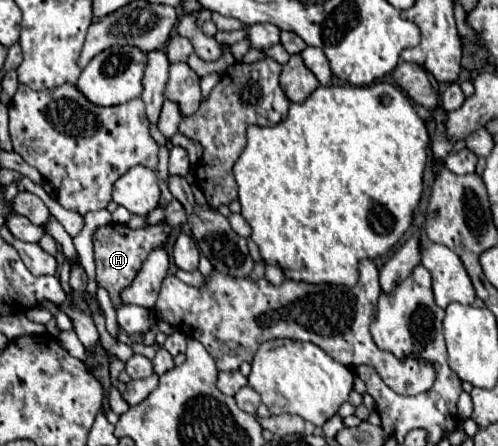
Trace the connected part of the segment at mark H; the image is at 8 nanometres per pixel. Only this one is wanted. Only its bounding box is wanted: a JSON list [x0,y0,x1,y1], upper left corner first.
[93,224,171,308]

